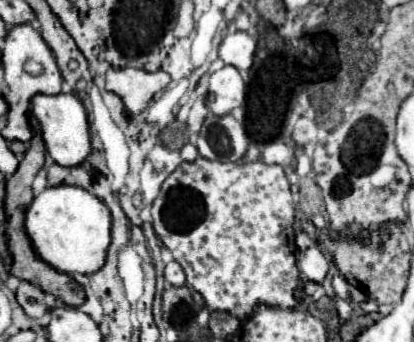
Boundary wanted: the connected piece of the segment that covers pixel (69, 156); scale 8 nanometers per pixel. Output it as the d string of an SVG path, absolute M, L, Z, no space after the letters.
M59 93L59 95L35 95L33 101L33 113L41 123L43 141L47 147L47 153L53 157L55 163L63 167L79 167L87 161L91 155L91 139L89 139L89 123L87 123L87 111L83 103L73 93Z

